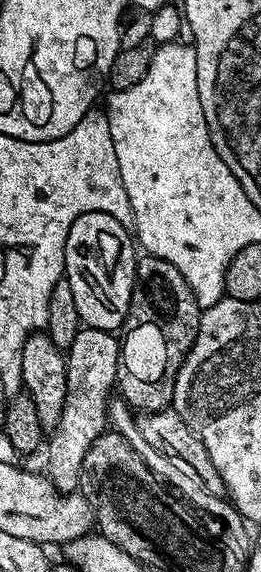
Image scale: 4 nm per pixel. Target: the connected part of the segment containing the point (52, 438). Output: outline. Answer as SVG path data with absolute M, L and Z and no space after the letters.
M80 327L65 352L67 358L67 393L61 422L50 433L45 444L46 475L60 492L74 493L80 487L85 454L98 436L108 431L107 406L116 387L121 367L121 340L115 332Z

